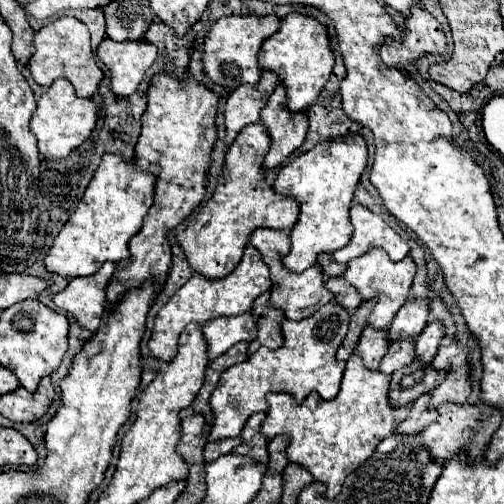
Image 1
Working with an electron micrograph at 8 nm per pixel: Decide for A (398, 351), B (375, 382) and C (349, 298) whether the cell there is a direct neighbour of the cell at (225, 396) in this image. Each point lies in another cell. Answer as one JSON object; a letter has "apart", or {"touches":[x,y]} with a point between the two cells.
{"A":"apart","B":{"touches":[308,395]},"C":{"touches":[341,306]}}

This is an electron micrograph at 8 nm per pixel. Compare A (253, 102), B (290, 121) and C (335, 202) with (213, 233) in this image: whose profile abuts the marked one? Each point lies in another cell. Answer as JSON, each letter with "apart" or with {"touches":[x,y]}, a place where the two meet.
{"A":{"touches":[243,128]},"B":{"touches":[269,144]},"C":{"touches":[288,198]}}

